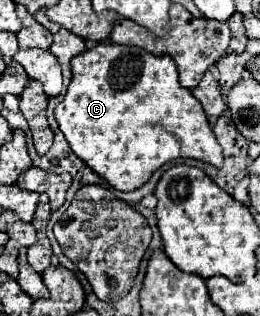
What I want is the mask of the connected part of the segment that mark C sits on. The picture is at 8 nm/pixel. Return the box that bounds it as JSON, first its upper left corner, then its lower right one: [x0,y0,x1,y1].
[55,43,223,191]

